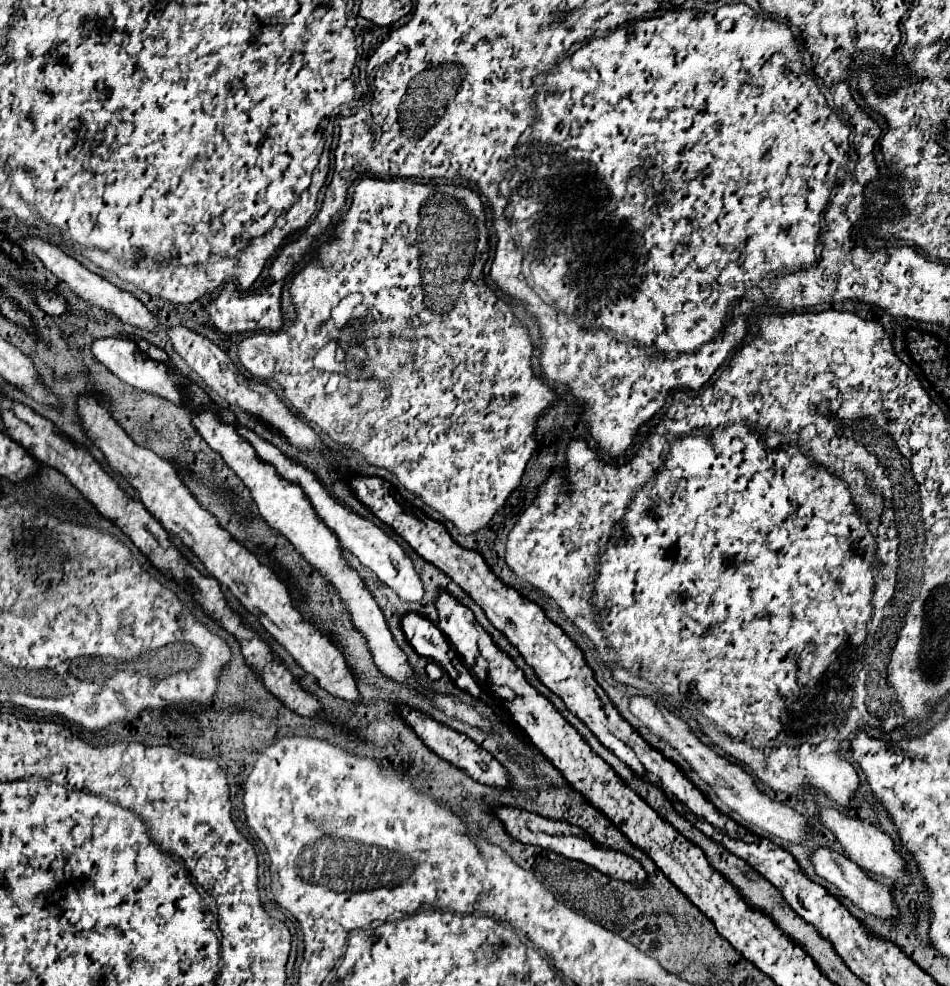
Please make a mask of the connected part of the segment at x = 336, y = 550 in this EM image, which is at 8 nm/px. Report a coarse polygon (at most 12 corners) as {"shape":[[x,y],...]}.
{"shape":[[211,411],[191,417],[251,489],[261,517],[331,581],[387,677],[405,653],[299,485]]}

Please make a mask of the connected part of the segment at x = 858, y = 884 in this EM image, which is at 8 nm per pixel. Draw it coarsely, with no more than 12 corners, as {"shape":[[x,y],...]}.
{"shape":[[811,851],[815,873],[879,919],[899,915],[885,885],[845,855]]}

